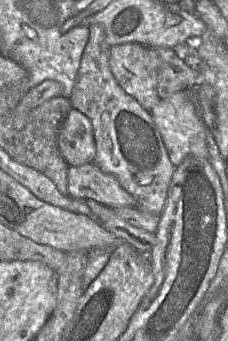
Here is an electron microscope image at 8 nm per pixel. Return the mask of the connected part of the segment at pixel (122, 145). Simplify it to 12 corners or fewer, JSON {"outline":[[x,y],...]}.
{"outline":[[90,25],[72,108],[92,123],[93,163],[159,215],[175,167],[150,112],[109,66]]}

